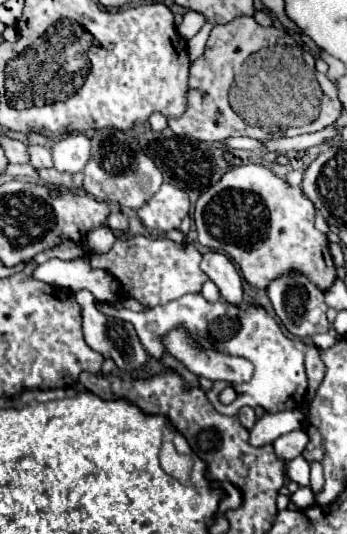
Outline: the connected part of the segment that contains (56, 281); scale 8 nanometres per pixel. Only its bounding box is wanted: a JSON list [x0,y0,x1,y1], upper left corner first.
[32,256,122,302]

